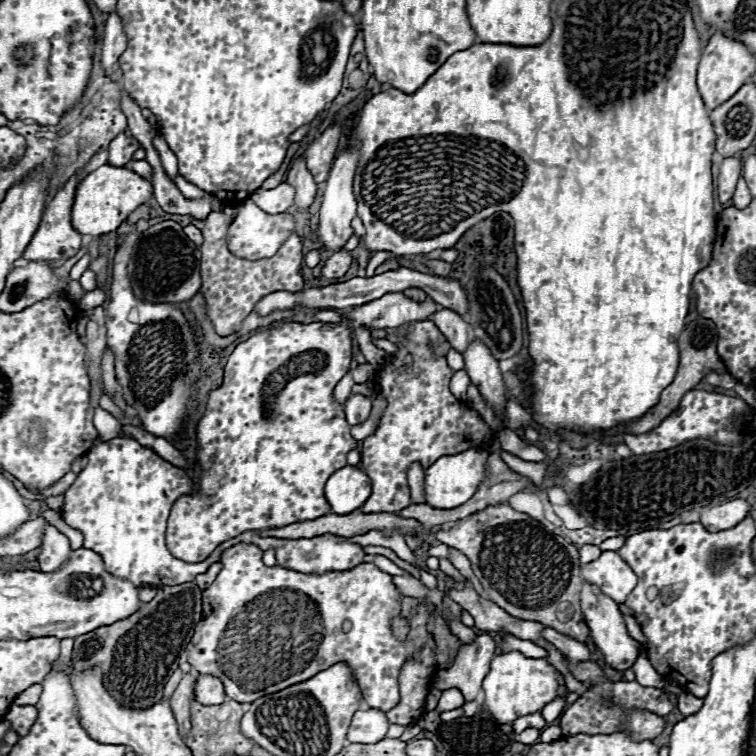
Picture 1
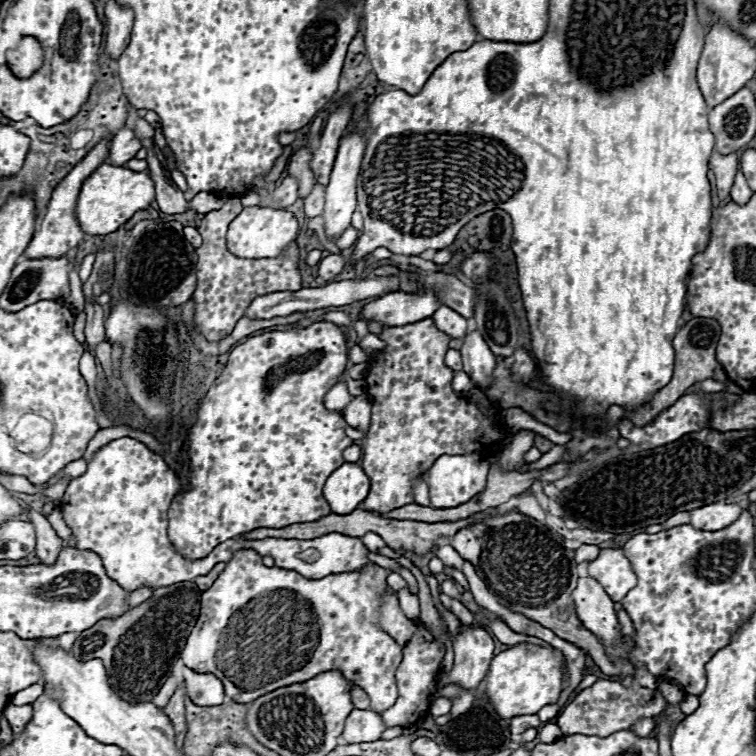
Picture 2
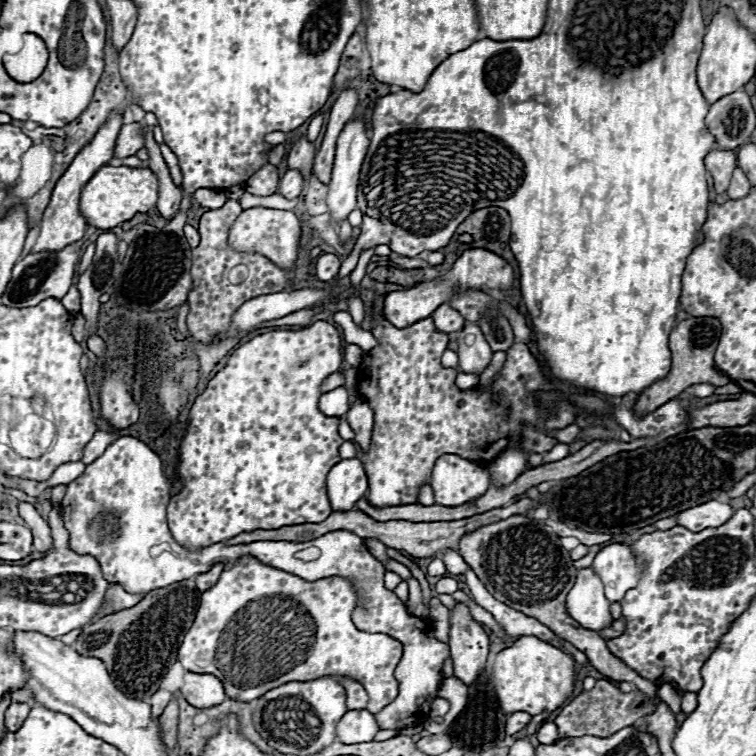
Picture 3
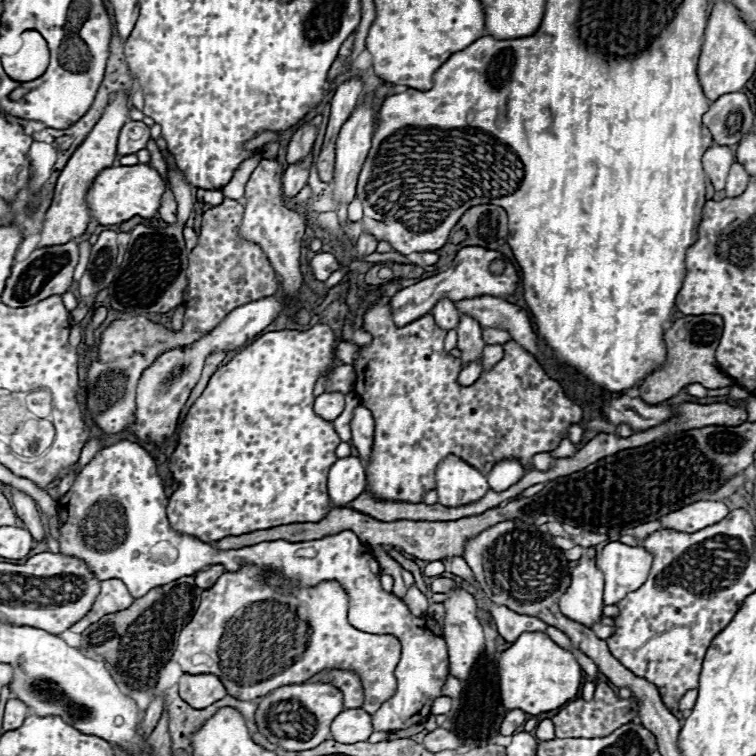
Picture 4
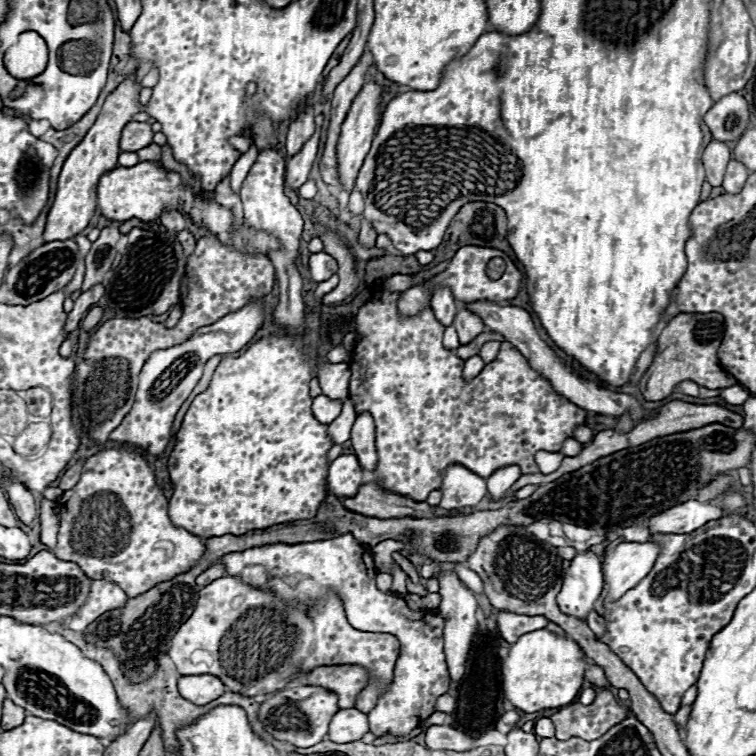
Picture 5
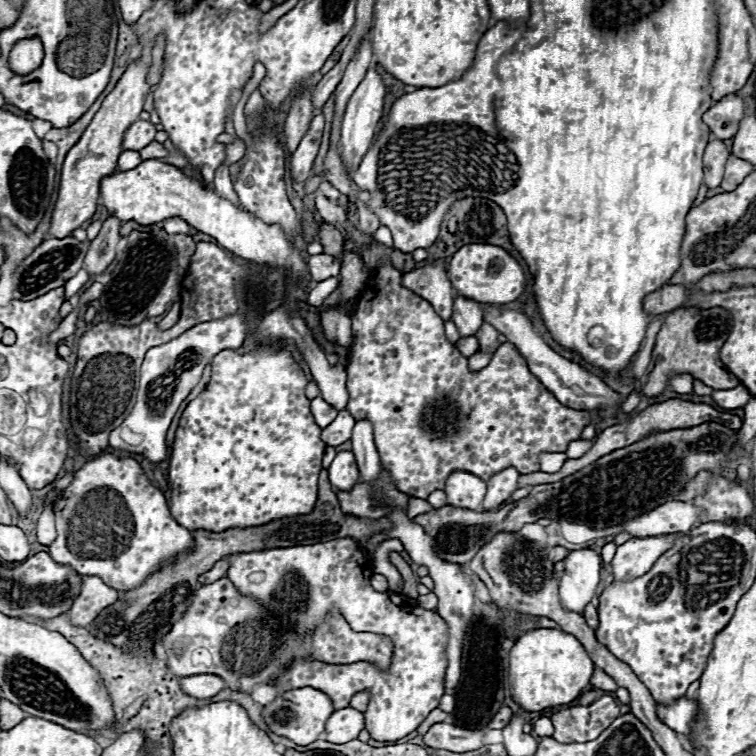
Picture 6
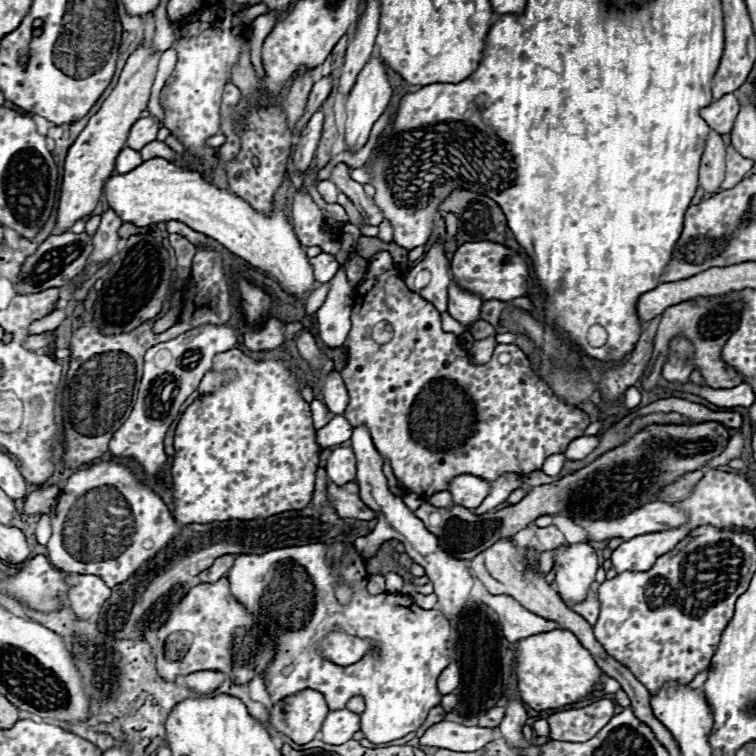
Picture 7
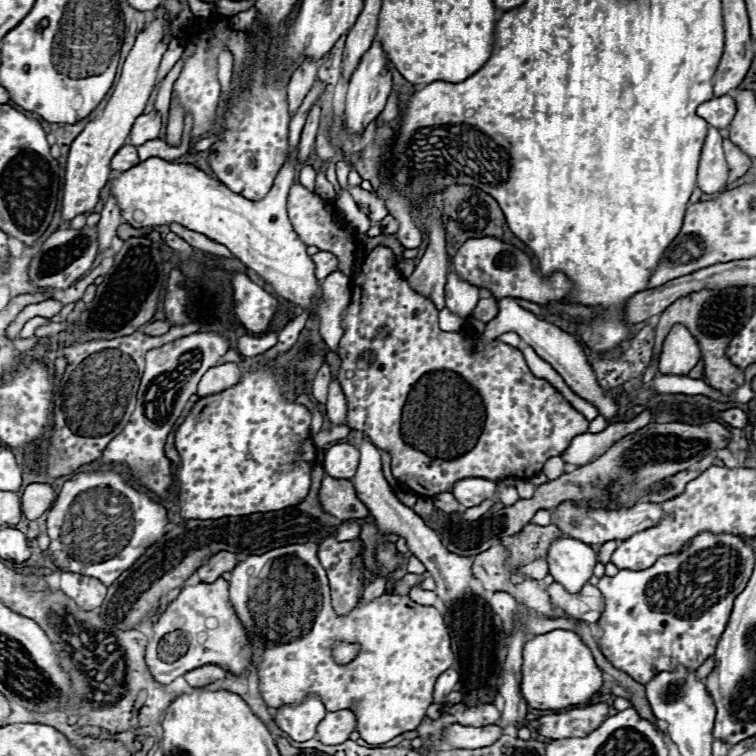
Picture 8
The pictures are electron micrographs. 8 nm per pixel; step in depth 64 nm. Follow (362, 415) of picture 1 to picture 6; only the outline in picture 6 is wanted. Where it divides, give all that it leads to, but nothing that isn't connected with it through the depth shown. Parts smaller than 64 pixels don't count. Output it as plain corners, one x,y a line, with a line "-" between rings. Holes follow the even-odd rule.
368,420
356,422
350,442
352,442
352,452
356,456
356,462
358,462
360,480
364,484
378,480
382,472
382,464
380,464
380,456
376,452
374,438
372,438
372,424

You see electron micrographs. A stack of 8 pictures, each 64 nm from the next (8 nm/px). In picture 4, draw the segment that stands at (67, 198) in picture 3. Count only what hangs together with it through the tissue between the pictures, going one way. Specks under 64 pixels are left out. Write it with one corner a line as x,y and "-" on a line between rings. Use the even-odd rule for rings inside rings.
124,90
116,92
116,96
104,108
100,120
96,122
96,126
88,134
88,138
76,148
76,152
72,154
72,158
68,160
68,164
60,172
60,178
58,178
58,184
56,184
56,190
54,190
54,198
52,198
52,206
48,208
46,218
44,218
40,248
42,246
54,246
54,244
66,244
72,238
78,238
78,236
84,234
84,230
90,222
90,210
88,210
88,204
86,204
88,186
92,186
92,178
96,178
96,174
100,174
100,170
104,170
104,166
112,166
114,160
118,158
116,144
118,144
120,130
128,120
130,110
132,110
130,94
124,92

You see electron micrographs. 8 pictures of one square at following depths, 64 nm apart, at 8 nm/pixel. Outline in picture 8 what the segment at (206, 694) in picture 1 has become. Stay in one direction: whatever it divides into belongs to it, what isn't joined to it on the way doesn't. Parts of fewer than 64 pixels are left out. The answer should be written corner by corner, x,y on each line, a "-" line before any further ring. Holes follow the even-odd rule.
212,664
198,666
196,670
190,670
188,674
184,674
184,678
190,686
206,686
206,684
212,684
212,682
224,678
224,676
226,676
226,670
220,666
212,666

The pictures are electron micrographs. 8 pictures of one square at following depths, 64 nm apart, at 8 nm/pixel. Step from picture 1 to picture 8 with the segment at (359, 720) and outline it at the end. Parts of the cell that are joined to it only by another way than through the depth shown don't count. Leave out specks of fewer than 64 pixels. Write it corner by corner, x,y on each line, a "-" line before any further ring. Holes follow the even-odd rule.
338,710
338,712
328,712
324,720
318,724
316,738
328,746
346,742
348,736
356,728
356,716
350,710

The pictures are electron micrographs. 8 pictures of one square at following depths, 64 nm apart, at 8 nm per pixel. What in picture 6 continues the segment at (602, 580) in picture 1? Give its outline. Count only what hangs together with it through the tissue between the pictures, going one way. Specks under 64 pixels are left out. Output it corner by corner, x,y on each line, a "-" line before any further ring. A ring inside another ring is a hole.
664,534
664,536
646,536
646,538
632,538
616,548
612,558
612,572
614,580
638,578
646,574
654,562
672,548
672,542
680,534

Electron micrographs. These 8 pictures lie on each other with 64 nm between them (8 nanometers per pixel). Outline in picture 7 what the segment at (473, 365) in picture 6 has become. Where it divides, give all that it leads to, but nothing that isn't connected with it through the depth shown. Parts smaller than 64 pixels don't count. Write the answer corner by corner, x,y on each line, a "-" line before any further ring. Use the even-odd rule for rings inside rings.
492,336
490,338
484,338
484,340
476,340
474,346
470,348
470,354
472,354
472,360
478,362
478,364
484,364
490,360
492,356

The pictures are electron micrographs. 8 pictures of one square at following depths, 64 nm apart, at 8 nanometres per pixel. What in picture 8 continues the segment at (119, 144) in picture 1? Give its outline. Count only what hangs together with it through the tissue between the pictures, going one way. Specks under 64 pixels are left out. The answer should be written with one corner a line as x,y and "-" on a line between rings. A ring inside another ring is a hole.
150,112
150,114
142,114
140,118
136,118
132,132
130,132
130,144
132,146
142,146
148,140
156,140
160,134
160,126
162,126
162,116
160,112

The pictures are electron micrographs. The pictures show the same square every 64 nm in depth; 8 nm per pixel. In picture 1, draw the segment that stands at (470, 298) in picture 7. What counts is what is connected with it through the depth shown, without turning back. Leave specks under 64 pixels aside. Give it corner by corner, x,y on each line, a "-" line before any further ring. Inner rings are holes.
474,338
464,350
464,368
472,384
478,386
486,402
504,420
506,398
504,398
502,372
498,368
498,360
492,358
492,354
488,354
488,348
478,338

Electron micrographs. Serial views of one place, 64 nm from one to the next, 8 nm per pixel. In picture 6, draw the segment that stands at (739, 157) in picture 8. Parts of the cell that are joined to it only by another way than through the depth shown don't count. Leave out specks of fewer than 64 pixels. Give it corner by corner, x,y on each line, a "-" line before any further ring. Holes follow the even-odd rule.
734,154
728,156
728,162
726,162
726,174
724,174
724,180
722,180
722,188
726,192
732,192
736,190
736,186
752,172
752,164
750,162
744,162
742,158
736,158

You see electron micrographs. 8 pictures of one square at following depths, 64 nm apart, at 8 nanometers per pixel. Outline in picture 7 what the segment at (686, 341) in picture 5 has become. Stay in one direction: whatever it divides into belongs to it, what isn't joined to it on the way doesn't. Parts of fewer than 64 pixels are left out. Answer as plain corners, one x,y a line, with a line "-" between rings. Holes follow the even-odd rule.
698,296
694,300
686,300
680,302
676,306
670,306
660,320
656,338
654,338
654,354
652,360
648,364
646,374
642,376
642,388
644,390
652,390
660,384
660,372
662,372
662,364
668,356
668,344
674,336
684,334
696,348
694,354
694,368
698,368
704,376
704,382
712,388
734,388
738,384
744,382
742,374
736,372
732,366
728,366
722,360
722,348
728,342
730,334
736,330
736,326
740,324
740,314
744,310
742,302
720,302
720,296

